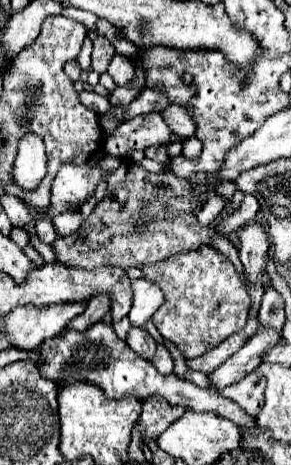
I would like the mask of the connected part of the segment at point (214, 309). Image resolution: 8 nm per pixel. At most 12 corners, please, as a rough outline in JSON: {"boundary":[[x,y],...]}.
{"boundary":[[202,245],[144,265],[186,359],[244,329],[250,295]]}

